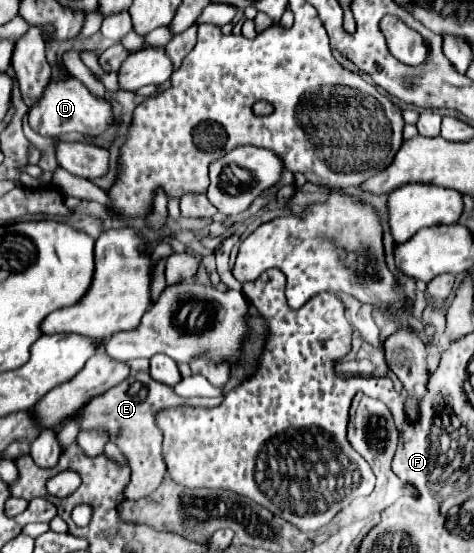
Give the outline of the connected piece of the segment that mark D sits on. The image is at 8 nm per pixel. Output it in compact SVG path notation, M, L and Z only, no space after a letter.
M75 78L55 80L47 84L41 98L29 110L29 126L41 136L51 136L51 138L59 138L61 134L69 132L83 132L95 136L101 130L105 130L111 124L111 120L113 120L111 104L107 100L93 98L89 90Z

